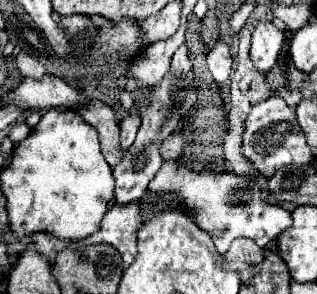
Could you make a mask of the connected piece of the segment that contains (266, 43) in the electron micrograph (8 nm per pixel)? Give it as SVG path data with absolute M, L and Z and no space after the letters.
M258 23L252 35L252 49L250 59L260 73L268 73L282 49L284 31L276 29L272 23Z

